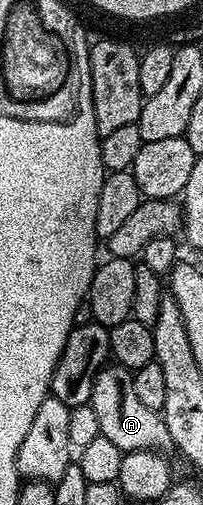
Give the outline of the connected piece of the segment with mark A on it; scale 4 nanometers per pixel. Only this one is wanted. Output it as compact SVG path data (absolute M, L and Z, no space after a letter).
M104 365L93 381L93 393L89 406L97 413L97 421L101 424L99 434L109 437L117 449L128 451L154 451L172 446L169 429L165 425L162 414L146 407L137 398L133 390L133 372L127 367Z

